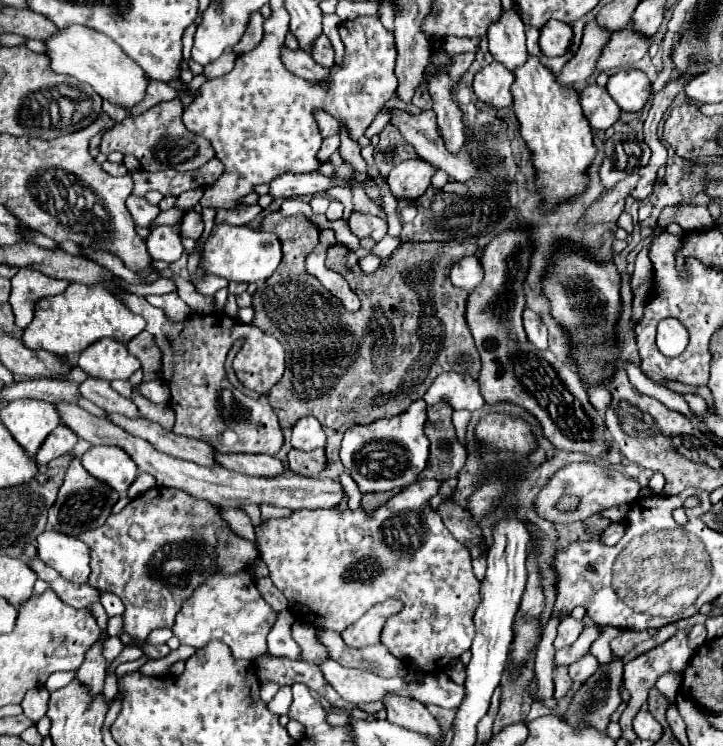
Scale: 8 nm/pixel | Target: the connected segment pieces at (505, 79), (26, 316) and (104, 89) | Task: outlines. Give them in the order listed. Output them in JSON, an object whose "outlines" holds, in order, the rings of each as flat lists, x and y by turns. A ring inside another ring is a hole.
{"outlines":[[[491,62,489,66,481,68,475,74,473,90,479,100,483,100,495,108,505,108,505,106,513,104,513,98,511,98,513,82,515,82,513,72,509,72,499,62]],[[19,268,19,272,11,278,11,296,9,304,15,314,17,326,25,328,33,314,35,314,35,302,45,296,61,294,69,286,67,280,49,278,43,272,31,270,31,268]],[[69,26,67,30,61,30,53,38,49,38,45,44,47,56,51,58,51,68,57,74,67,74,77,78,79,82,93,86,93,90,103,100,109,100,111,104,121,106,129,112,135,104,139,104,145,98,149,82,143,68,137,62,131,62,131,58,123,54,123,48,111,42,111,38,105,38,105,34,85,26]]]}

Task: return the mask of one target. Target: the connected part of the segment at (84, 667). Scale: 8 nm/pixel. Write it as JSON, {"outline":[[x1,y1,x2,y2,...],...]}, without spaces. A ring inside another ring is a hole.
{"outline":[[105,632,101,636,101,640,95,646,91,646,91,650,85,654,83,664,77,670,77,682,81,686,89,688,91,696,97,696,97,694,103,692,103,680,105,680,105,668,107,668,107,662,101,656,101,642,103,642,103,638,107,638]]}

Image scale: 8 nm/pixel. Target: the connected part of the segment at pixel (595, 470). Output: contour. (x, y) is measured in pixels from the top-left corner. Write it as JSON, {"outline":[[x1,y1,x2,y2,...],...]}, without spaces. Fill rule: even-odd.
{"outline":[[593,462,567,464,559,472,555,472,555,476,549,480,549,484,541,490,541,494,537,498,537,512,539,512,539,516,543,516,543,518,547,518,555,524,585,520,587,516,591,516,591,512,595,514,595,512,611,508,615,504,631,504,637,498,639,490,641,490,639,482,635,478,623,476,617,468,607,468,607,466,601,466,601,464,593,464],[567,494,577,496,579,506,575,510,563,512,563,510,557,508,557,502]]}

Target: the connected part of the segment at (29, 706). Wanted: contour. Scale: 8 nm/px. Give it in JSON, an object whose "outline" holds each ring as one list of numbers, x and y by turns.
{"outline":[[33,688,33,690,29,690,29,692,25,694,21,706,23,706,25,716,27,716,33,724,37,724,37,722,45,716,47,706,49,706,49,692,47,692,47,688]]}

